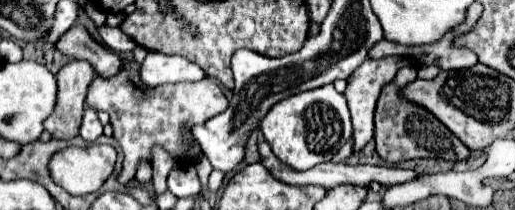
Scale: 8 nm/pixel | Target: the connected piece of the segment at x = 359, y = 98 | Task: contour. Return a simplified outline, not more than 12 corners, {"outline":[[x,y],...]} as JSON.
{"outline":[[403,57],[365,59],[347,79],[355,149],[373,139],[381,87],[409,65]]}

